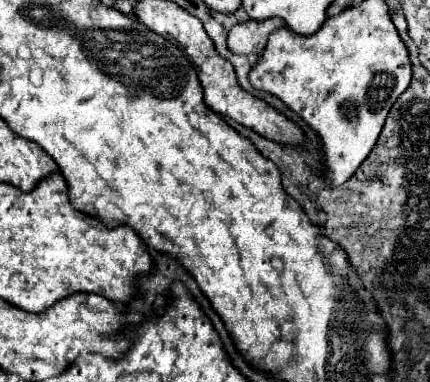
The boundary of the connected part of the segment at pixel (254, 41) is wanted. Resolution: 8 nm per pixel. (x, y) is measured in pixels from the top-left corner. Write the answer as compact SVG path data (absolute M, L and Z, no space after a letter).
M248 19L246 23L236 23L228 33L228 49L240 55L262 53L268 35L278 27L284 27L282 19L264 19L264 21Z

